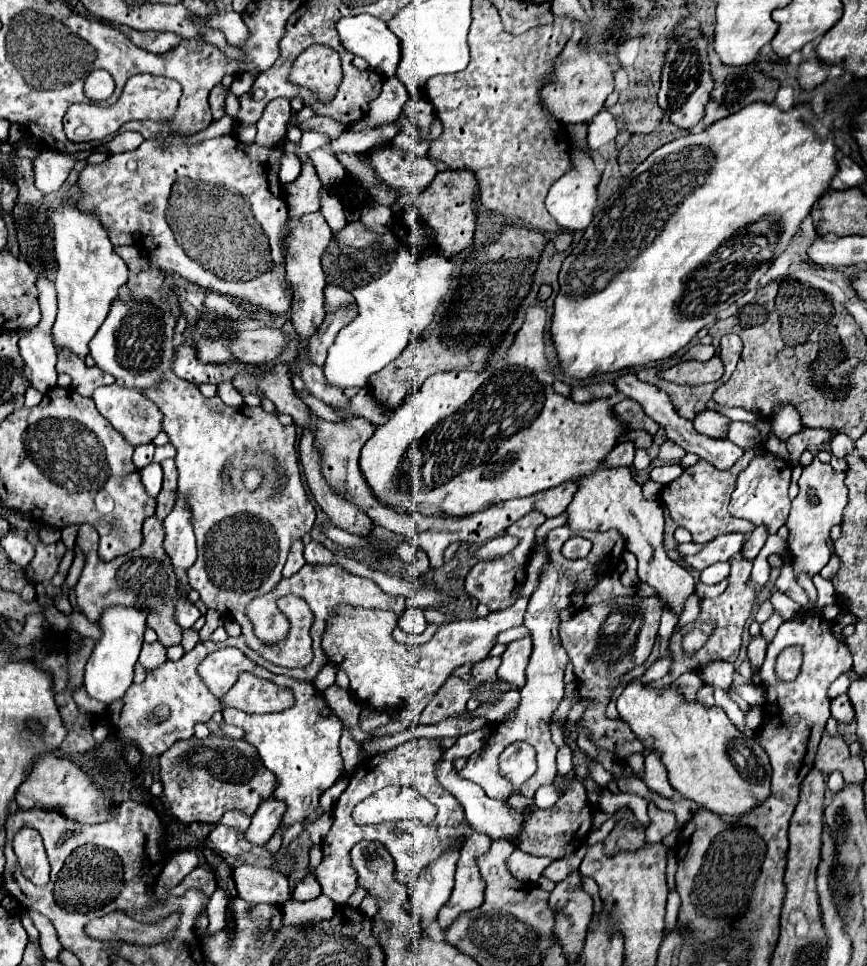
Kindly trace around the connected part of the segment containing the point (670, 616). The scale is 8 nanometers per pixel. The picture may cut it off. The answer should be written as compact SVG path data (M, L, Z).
M664 604L664 614L662 614L662 626L660 626L660 632L658 632L658 638L660 638L660 652L658 652L658 658L664 658L666 652L668 652L668 640L674 632L678 624L678 616L674 614L674 610Z

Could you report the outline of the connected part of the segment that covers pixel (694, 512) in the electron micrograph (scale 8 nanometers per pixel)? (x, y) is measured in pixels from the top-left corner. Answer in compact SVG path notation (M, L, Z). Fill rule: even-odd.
M758 448L746 450L744 456L730 470L716 470L706 460L700 460L696 466L686 468L684 474L678 480L674 480L668 486L664 486L660 496L658 496L658 500L662 502L664 508L668 508L672 520L678 526L684 526L692 534L694 542L698 542L698 544L706 544L706 542L714 540L716 536L730 534L730 532L750 534L754 528L748 526L746 520L734 518L728 512L728 502L730 502L730 494L736 488L738 474L756 458L756 454L758 454Z

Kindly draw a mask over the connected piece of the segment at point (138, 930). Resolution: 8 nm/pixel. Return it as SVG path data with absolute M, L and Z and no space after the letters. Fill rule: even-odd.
M112 912L104 918L90 920L86 924L86 932L94 940L108 940L108 942L124 942L124 944L158 944L174 930L178 914L168 916L158 926L136 924L124 912Z

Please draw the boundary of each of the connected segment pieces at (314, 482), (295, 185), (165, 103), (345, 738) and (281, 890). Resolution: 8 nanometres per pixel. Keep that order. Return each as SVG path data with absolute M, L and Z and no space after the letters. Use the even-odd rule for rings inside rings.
M302 432L300 462L306 472L308 488L328 520L346 532L368 536L372 532L372 520L368 520L368 516L364 516L358 508L352 508L346 500L340 500L340 496L332 496L328 484L324 484L324 478L320 476L320 462L316 460L316 448L312 448L312 432Z
M307 154L298 156L302 162L302 170L300 176L284 186L286 188L286 202L290 208L290 216L292 218L300 218L308 212L320 210L320 188L322 182L316 176L314 166L310 164Z
M136 74L128 78L116 104L108 108L94 108L94 104L74 104L72 108L68 108L64 116L64 132L70 140L90 140L106 138L130 120L170 120L176 112L180 96L182 88L178 82L152 74Z
M344 728L342 730L342 740L340 740L340 752L342 752L342 760L344 760L344 768L346 772L354 772L358 768L360 762L360 746L350 738L350 730Z
M242 864L234 868L232 878L240 892L240 898L248 904L276 904L282 906L290 900L288 878L274 872L272 868L256 868L250 864Z

